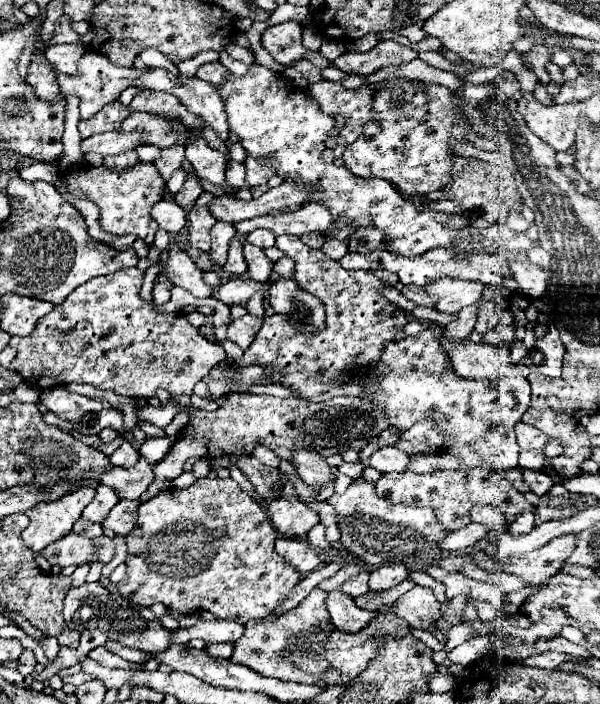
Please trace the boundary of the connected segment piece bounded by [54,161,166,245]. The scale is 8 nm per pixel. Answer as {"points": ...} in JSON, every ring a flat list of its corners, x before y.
{"points":[[78,163,62,173,54,187,58,191,68,191,72,199,90,199,100,207,100,229,112,235,136,235,144,239,148,245,154,243,154,233,158,229,156,221,150,217,150,209,158,203,166,193,166,181,156,171,154,163,136,165,136,169,128,169,128,173,112,173,104,167,92,167,88,163]]}

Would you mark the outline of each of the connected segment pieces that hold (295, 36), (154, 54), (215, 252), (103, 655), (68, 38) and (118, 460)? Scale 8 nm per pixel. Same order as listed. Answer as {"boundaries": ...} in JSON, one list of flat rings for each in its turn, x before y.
{"boundaries":[[[286,21,274,27,268,27,262,33,262,47,278,61,288,67,304,59,310,51,302,45,302,25,296,21]],[[154,47,144,49,144,51,140,53,140,59,142,59,142,61,144,61,144,65,148,65,148,67,162,67,162,69,166,69,166,71,170,73,170,79,172,79,172,81,176,81,178,69,172,65,172,61,170,61,168,57,160,55,160,51,156,51]],[[216,221,216,225,210,229,210,235,212,235,212,249,210,249,210,255,212,259,216,259,216,263,222,267,226,257,228,257,228,243,230,239,236,235,236,227,234,223,228,223,228,221]],[[104,645,92,649,92,651,88,653,88,657,94,659,94,661,98,661,98,663,104,665,104,667,120,667,120,669,136,669,136,667,140,667,140,665,136,665,136,663,124,661,122,657,118,657,118,655,112,653,110,649,106,649]],[[62,15,60,21,56,23,56,33,54,33,54,45,58,43,80,43,80,35,70,27,70,17]],[[124,441,124,443,110,455,110,463,112,463,114,467,124,467,124,469,134,467,138,459,140,459,140,457,138,457,138,451,136,451,128,441]]]}

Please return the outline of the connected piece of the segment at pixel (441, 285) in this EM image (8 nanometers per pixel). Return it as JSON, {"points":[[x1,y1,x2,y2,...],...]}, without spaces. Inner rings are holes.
{"points":[[444,279,436,281,436,285,426,285,425,289,438,297,436,309,440,309,442,313,458,313,462,307,474,305,482,299,484,285,480,285,478,281]]}

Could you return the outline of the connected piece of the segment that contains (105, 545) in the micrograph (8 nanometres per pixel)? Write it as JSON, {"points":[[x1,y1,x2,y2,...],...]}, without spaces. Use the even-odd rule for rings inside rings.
{"points":[[100,535,98,539,94,539,98,545,98,555,94,557,94,561,102,561,108,563,114,557,114,539,108,535]]}

